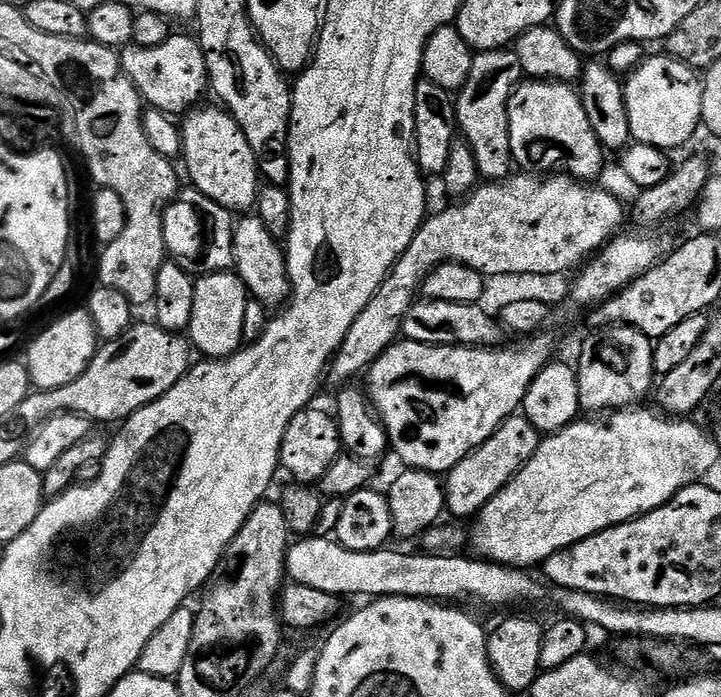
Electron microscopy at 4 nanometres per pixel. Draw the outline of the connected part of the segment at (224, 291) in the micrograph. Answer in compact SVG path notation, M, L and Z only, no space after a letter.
M235 271L209 272L196 280L194 290L194 314L190 326L186 329L190 343L204 358L223 358L239 352L245 343L242 334L242 321L246 318L246 306L249 302L248 288Z

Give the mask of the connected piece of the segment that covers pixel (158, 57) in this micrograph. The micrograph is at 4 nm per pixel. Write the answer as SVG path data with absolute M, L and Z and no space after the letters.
M173 34L162 42L162 46L137 48L129 46L119 53L122 70L132 80L132 85L140 91L140 99L145 105L169 114L187 113L201 103L200 92L208 92L210 81L206 70L206 58L202 46L195 35Z

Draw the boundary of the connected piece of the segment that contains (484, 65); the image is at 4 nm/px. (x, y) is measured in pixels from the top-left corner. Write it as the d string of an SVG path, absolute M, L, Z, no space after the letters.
M511 47L476 52L472 57L470 78L466 78L463 88L455 97L459 135L470 142L478 170L485 181L502 180L513 171L508 99L524 79L518 54Z

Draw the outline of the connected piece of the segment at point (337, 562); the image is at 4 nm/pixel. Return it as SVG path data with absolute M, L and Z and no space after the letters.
M312 534L300 538L289 547L286 553L286 576L293 584L314 586L314 590L326 590L326 594L334 594L337 598L344 596L368 596L364 598L379 598L382 596L409 596L419 600L434 600L437 602L464 602L467 596L473 596L492 608L504 608L507 604L536 604L544 600L550 591L549 585L543 579L531 576L531 571L523 568L513 568L510 564L495 564L492 560L471 558L467 560L460 554L437 554L427 550L420 552L391 552L391 547L385 546L376 552L359 552L346 550L335 540L324 534Z

